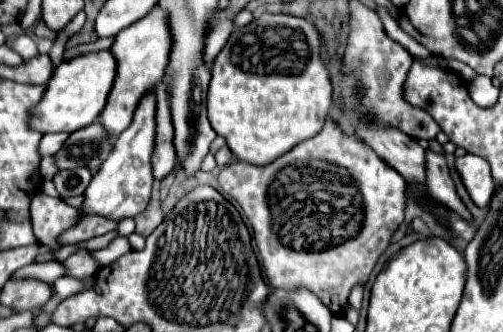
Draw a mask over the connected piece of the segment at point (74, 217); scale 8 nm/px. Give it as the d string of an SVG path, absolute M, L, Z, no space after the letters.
M38 192L30 202L30 216L34 226L34 236L40 244L48 246L52 252L62 248L58 234L74 228L80 222L80 210L66 204L62 198L50 198Z

